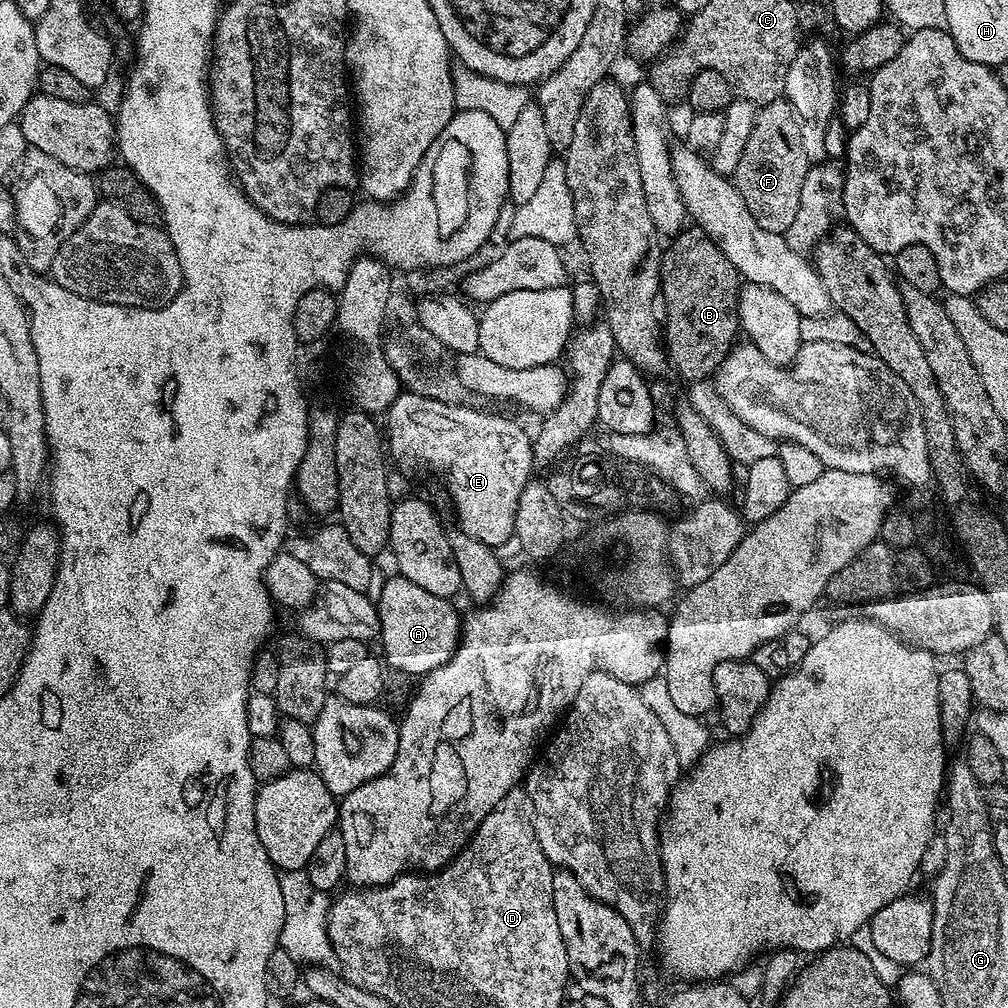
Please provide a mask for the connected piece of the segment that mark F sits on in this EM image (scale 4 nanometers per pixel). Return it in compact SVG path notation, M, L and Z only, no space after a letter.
M787 99L768 100L757 111L754 130L750 130L746 150L742 150L742 162L738 162L734 173L734 183L742 194L742 202L746 202L746 210L754 214L754 220L762 230L784 234L797 217L802 182L809 165L796 111Z

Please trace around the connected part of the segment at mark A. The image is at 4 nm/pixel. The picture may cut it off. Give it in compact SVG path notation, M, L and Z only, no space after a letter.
M393 574L380 588L378 642L384 646L383 659L389 669L397 668L408 676L423 678L442 666L456 653L462 631L461 613L456 613L451 599L430 594L404 576Z

